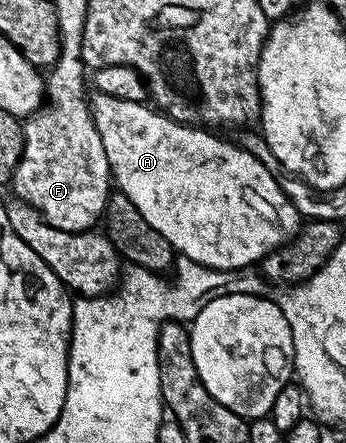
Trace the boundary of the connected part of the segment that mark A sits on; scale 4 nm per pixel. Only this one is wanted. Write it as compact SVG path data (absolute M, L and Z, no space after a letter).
M93 92L89 96L89 106L91 117L95 123L96 129L102 139L102 144L108 158L109 169L111 178L117 187L117 190L137 207L138 211L142 214L142 219L153 227L154 231L158 231L160 235L168 243L172 249L183 257L190 258L204 269L216 269L234 271L236 269L244 269L257 264L262 261L268 253L273 250L279 249L283 244L287 244L298 234L302 224L302 218L297 208L290 203L290 199L282 191L279 178L273 175L274 172L269 166L261 163L258 158L246 151L243 146L239 144L232 144L212 133L211 130L201 126L183 125L178 121L173 120L172 117L166 116L164 113L156 110L153 106L145 102L126 101L126 99L116 98L108 94Z

